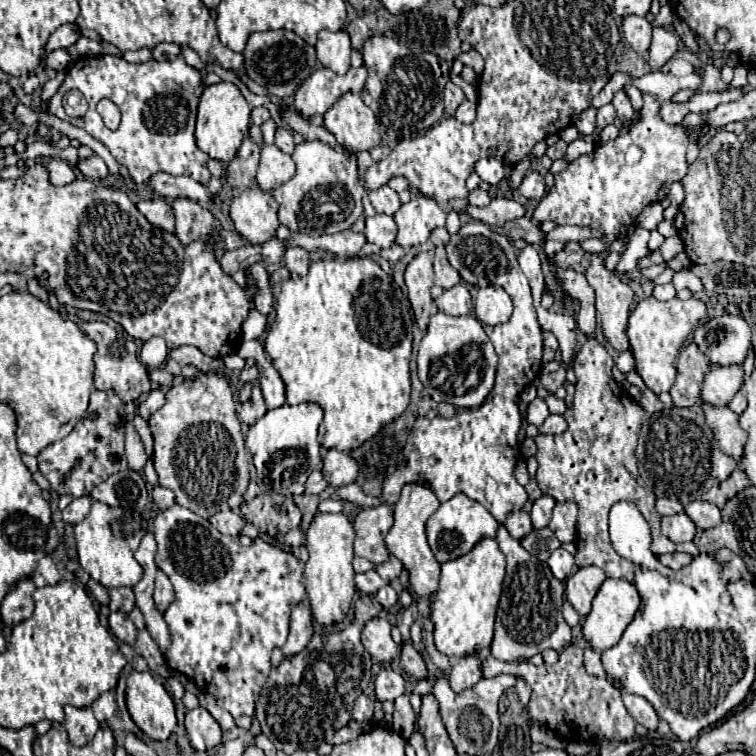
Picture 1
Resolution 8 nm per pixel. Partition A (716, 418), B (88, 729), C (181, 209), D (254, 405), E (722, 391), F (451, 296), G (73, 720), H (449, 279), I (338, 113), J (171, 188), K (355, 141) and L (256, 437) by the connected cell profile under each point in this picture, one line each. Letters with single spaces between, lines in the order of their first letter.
A
B G
C
D
E
F
H
I K
J
L

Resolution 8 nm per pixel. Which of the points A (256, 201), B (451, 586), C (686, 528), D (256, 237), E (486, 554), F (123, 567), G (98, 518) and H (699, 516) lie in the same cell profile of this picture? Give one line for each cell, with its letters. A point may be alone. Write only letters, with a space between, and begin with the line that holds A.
A D
B E
C
F G
H

